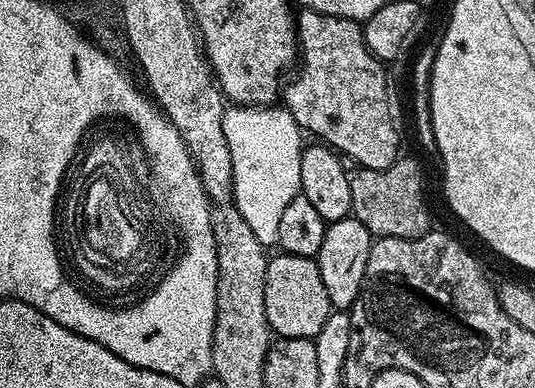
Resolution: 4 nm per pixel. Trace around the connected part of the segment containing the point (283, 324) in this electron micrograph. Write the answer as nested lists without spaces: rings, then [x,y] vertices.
[[[280,252],[279,257],[272,256],[267,262],[265,271],[265,315],[271,324],[272,334],[276,338],[292,337],[293,339],[315,338],[317,331],[325,324],[325,319],[333,312],[333,306],[329,299],[329,291],[325,291],[325,279],[321,279],[319,262],[314,257],[302,257],[301,255],[289,255]]]

